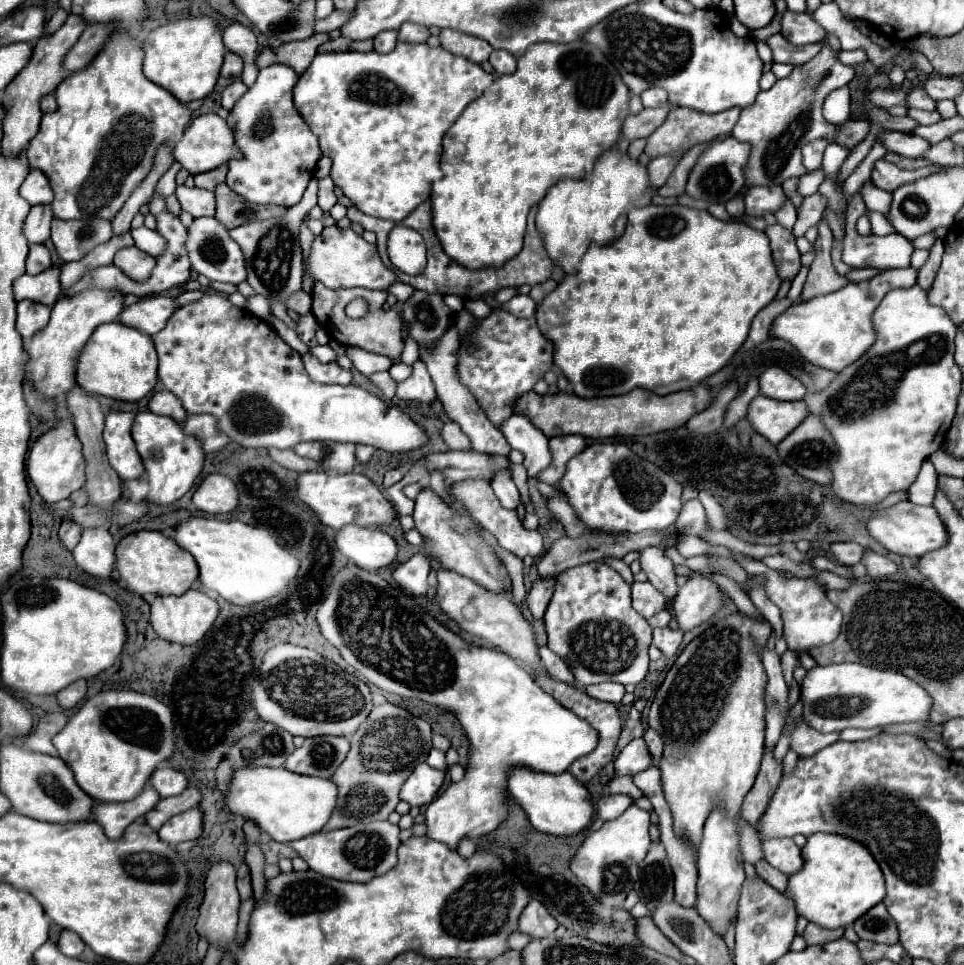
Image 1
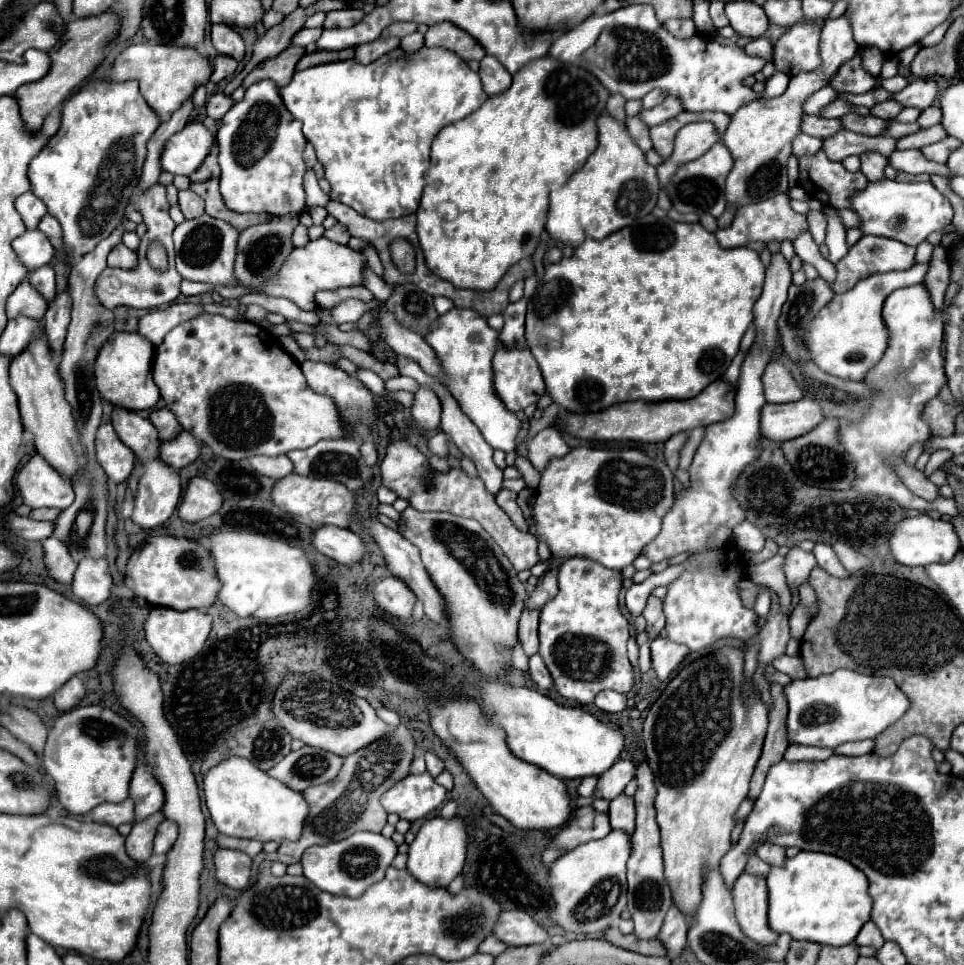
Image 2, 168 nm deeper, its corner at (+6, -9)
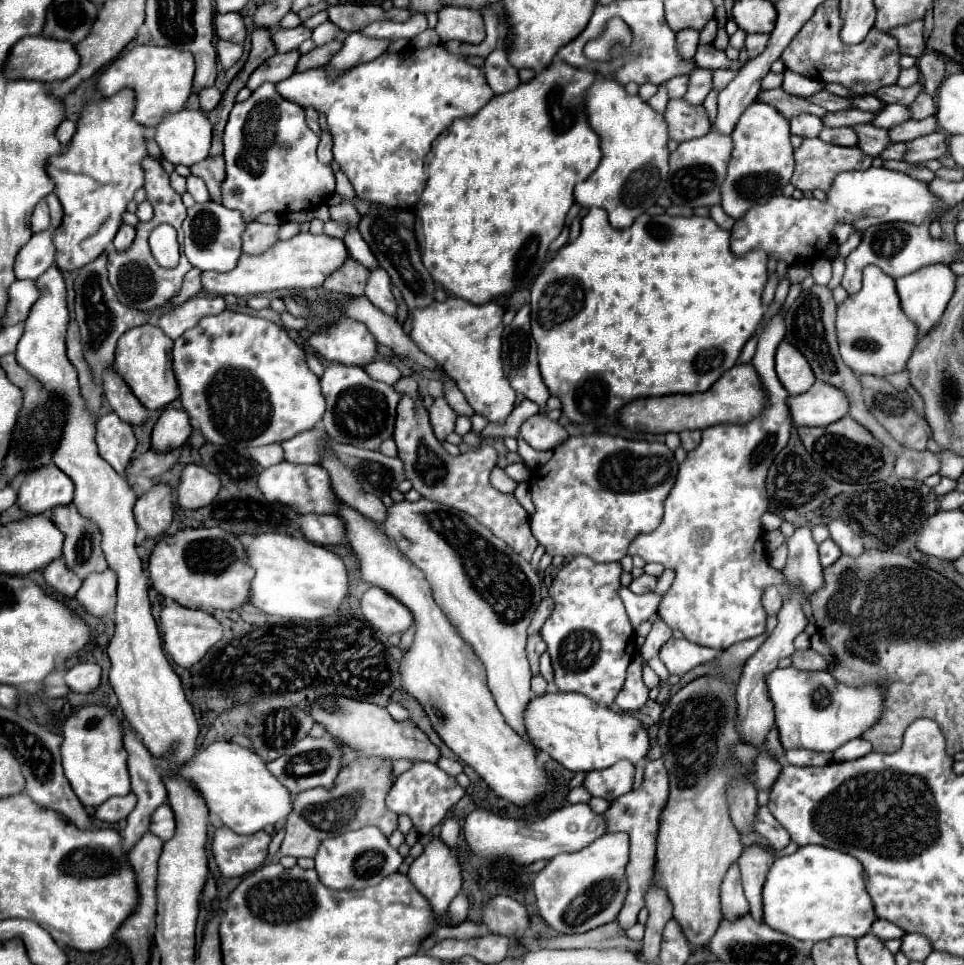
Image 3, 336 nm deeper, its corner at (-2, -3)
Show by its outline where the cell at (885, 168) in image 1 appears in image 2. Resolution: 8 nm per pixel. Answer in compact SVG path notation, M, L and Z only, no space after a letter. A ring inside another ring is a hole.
M875 151L861 155L861 173L867 177L869 183L885 179L885 173L883 173L885 165L887 165L887 159Z

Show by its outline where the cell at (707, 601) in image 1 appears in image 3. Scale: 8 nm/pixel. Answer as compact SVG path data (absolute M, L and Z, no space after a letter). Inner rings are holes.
M781 313L775 315L767 325L765 329L761 331L759 335L759 345L757 345L757 353L753 357L753 367L757 369L757 373L761 375L761 381L765 385L765 391L769 395L769 405L767 409L755 417L753 421L749 421L747 425L715 425L715 427L709 427L703 431L703 441L697 449L689 451L687 453L687 459L681 463L679 467L679 473L677 473L677 479L675 479L675 485L671 489L671 493L667 495L665 499L665 515L663 515L663 521L659 523L659 527L651 533L643 533L643 535L637 535L629 547L629 555L639 555L643 557L646 563L661 563L665 569L673 569L675 571L675 581L671 585L671 589L663 595L661 603L659 603L659 609L657 609L657 615L671 627L671 629L677 629L685 635L685 639L689 639L691 643L697 643L697 645L705 645L705 647L713 647L713 649L727 649L731 647L733 643L739 643L743 639L751 639L751 637L757 637L765 631L765 621L767 621L767 615L765 615L765 609L761 605L761 595L763 591L767 589L767 585L783 585L783 575L781 571L773 569L767 561L767 551L765 551L765 541L763 541L763 525L761 525L761 515L769 509L769 499L767 499L767 489L765 489L765 479L767 479L767 471L775 459L775 455L787 445L789 437L791 437L791 411L787 411L787 399L789 399L789 393L787 389L781 385L781 381L777 379L777 373L775 373L775 351L777 351L777 345L781 343L781 339L785 337L785 323L783 323L783 317Z

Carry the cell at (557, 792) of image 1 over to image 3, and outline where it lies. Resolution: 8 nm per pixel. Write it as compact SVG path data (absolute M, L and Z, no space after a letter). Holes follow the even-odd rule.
M339 501L337 517L345 523L345 541L357 557L363 581L387 591L413 615L415 637L399 661L401 687L421 703L435 733L463 763L473 767L499 797L515 805L529 805L545 795L551 789L551 781L543 763L539 761L535 749L505 723L487 687L483 663L479 663L471 645L459 639L459 633L451 627L443 609L435 603L431 585L423 577L423 571L419 571L419 567L415 567L399 551L399 547L387 539L385 531L377 523L371 523L371 519L359 515L343 501Z

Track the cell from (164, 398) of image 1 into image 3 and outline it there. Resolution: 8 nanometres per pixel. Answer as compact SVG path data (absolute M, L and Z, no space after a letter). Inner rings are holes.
M167 409L159 417L151 433L151 449L155 453L169 453L179 449L191 435L189 417L181 409Z

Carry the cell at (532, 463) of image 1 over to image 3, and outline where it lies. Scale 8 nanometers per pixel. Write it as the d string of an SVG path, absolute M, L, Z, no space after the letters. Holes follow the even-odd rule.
M449 297L445 301L435 301L431 307L423 307L419 311L411 313L411 339L413 343L431 359L437 361L437 365L457 381L457 387L467 397L469 405L475 413L487 417L489 421L505 421L509 413L515 407L515 391L511 389L503 367L501 367L501 333L503 333L503 313L505 309L497 303L485 303L485 305L473 305L465 299Z

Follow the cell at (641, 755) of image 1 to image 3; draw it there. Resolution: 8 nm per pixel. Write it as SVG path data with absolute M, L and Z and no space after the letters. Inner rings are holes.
M619 761L613 767L589 771L583 779L583 787L591 793L591 797L601 797L613 801L631 791L633 787L635 767L629 761Z

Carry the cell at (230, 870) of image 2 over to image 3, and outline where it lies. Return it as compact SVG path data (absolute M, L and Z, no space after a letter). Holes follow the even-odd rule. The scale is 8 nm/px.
M227 827L215 829L213 855L225 877L241 877L259 869L267 857L271 835L257 831L253 835L235 835Z

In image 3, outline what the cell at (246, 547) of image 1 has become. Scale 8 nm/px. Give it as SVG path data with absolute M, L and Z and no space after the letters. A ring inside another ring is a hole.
M261 533L245 541L245 551L249 555L249 565L255 569L255 577L251 583L251 605L261 609L269 615L287 617L291 621L319 621L339 611L349 583L347 583L347 569L343 561L329 549L309 543L301 537L289 537L281 533Z

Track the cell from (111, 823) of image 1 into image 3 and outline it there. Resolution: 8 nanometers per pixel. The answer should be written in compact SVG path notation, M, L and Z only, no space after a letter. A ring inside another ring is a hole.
M133 793L123 795L123 797L111 797L109 801L105 801L103 805L97 807L95 817L101 821L107 821L107 823L117 823L133 811L135 803L137 803L137 797Z

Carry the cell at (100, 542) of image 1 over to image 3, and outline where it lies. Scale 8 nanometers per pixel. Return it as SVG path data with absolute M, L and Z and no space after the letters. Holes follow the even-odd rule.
M111 569L91 573L77 591L77 601L93 617L107 617L115 609L115 587L117 575Z

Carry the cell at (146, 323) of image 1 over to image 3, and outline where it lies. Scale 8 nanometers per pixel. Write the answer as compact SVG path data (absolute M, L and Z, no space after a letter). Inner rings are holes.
M193 297L187 303L183 303L181 307L163 315L157 325L171 339L177 339L179 335L183 335L185 331L195 327L201 317L219 315L223 309L225 309L225 301L221 297Z

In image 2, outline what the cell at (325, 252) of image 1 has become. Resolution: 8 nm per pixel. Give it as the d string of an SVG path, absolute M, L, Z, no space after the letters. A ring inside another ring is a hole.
M327 237L309 241L305 247L295 247L289 259L283 263L279 277L275 281L267 281L263 285L263 293L271 297L285 297L293 301L303 311L315 311L313 295L317 291L335 291L339 287L355 287L363 285L365 277L365 257L363 253L355 253L347 245L339 245L329 241Z

